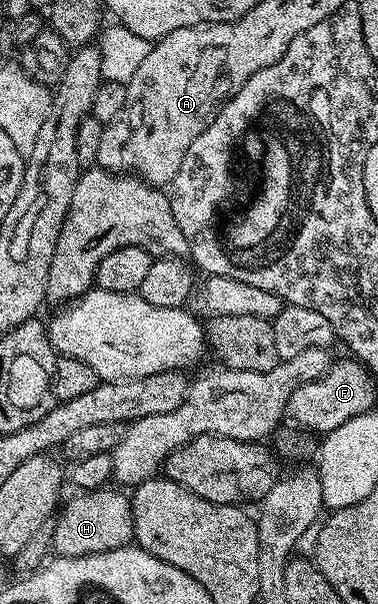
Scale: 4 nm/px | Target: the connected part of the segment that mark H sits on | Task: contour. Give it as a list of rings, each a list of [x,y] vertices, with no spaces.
[[[110,489],[75,493],[75,498],[66,507],[65,505],[61,507],[60,513],[52,522],[52,526],[54,524],[52,550],[55,555],[63,558],[88,556],[100,552],[112,552],[116,548],[134,542],[134,507],[131,499],[127,495],[125,498],[121,494],[123,493],[121,489],[118,489],[119,491]]]

